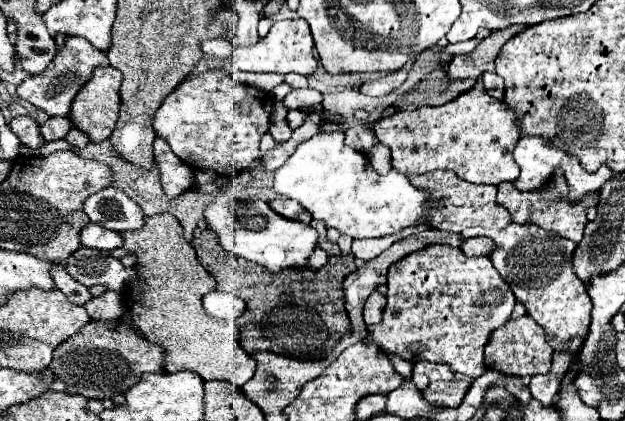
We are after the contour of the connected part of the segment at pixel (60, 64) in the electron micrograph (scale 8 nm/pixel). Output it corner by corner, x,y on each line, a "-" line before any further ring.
70,36
64,44
64,50
58,52
56,58
48,64
48,70
44,70
42,74
36,74
36,76
28,76
16,88
16,94
18,94
18,98
22,98
22,100
30,102
32,106
36,106
38,110
46,112
50,118
68,116
68,106
72,104
76,90
80,90
80,86
84,86
84,82
90,78
90,74
96,66
108,66
106,52
94,48
84,38

